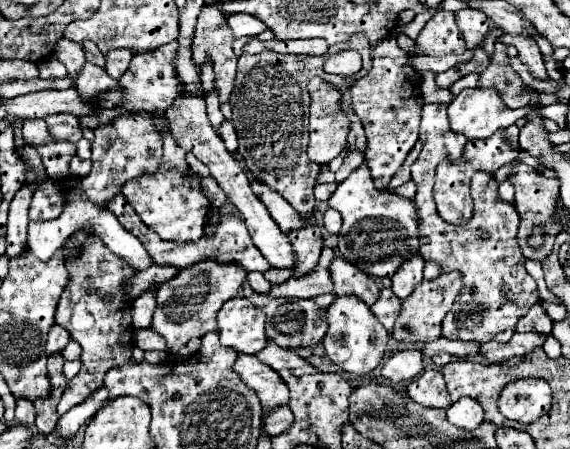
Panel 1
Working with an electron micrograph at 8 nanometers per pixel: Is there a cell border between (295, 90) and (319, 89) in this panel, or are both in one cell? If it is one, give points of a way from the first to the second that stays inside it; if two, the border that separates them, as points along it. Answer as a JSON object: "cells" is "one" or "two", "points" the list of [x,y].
{"cells":"two","points":[[321,166],[316,164],[316,162],[312,162],[307,153],[309,146],[310,105],[307,85],[313,77],[323,78]]}

